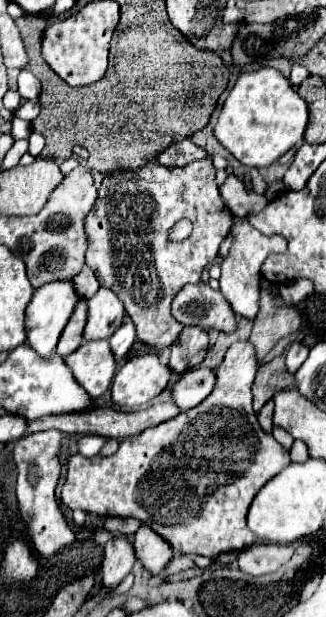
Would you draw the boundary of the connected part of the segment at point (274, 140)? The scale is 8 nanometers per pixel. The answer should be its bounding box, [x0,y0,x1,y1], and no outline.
[214,67,306,167]

